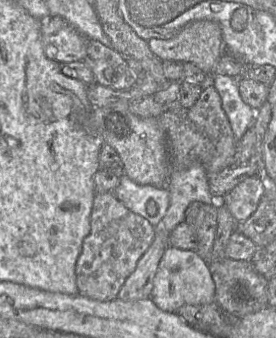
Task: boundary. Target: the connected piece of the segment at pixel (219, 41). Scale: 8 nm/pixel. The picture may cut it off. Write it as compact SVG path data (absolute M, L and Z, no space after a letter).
M198 20L184 26L170 39L148 40L150 50L162 61L191 62L207 75L214 75L215 65L224 52L224 43L220 25L209 20Z

